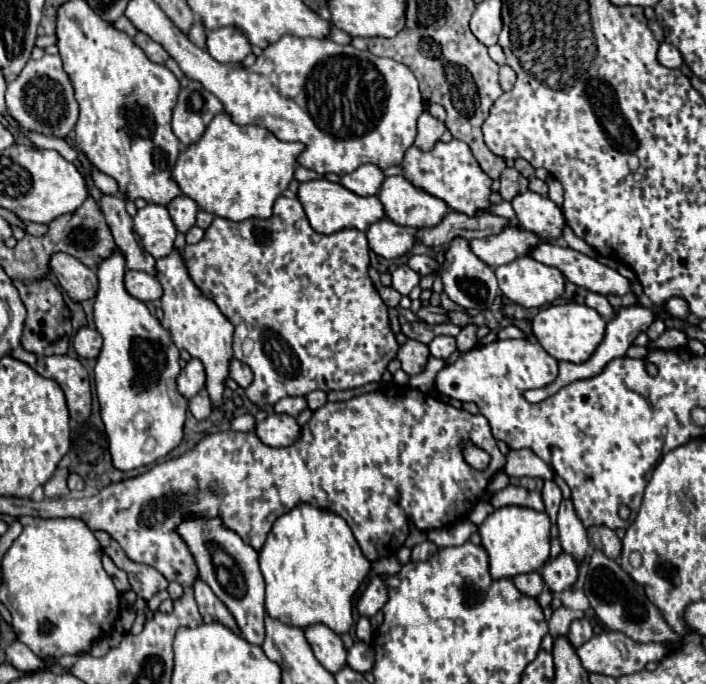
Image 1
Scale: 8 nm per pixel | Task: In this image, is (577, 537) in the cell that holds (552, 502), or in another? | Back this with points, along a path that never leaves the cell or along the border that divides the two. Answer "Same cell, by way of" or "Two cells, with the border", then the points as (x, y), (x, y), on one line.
Two cells, with the border (558, 538), (558, 511), (561, 502), (564, 500)

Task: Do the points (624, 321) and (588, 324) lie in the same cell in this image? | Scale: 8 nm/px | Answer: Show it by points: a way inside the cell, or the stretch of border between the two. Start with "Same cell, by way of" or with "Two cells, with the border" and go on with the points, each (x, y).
Two cells, with the border (558, 361), (582, 364), (589, 360), (605, 337), (608, 321)

